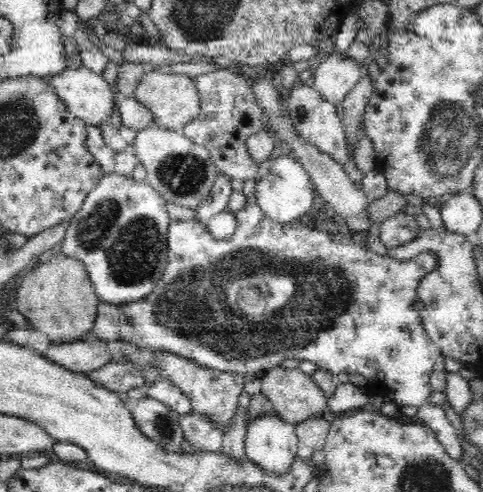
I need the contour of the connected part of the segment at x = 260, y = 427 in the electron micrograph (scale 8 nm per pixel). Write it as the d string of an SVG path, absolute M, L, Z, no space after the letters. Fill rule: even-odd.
M276 415L251 419L247 425L247 457L266 475L287 475L298 459L296 423L290 424Z

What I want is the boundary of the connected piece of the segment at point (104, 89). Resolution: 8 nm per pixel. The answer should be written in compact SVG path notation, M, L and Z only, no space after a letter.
M81 65L79 68L65 68L48 81L55 85L56 92L66 103L70 113L84 120L88 127L101 128L102 124L110 123L110 114L112 110L116 110L116 94L112 92L112 86L104 80L101 73L96 73Z

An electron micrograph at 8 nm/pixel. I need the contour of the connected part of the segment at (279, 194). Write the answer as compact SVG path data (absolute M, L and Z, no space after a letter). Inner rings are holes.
M279 154L272 159L270 172L257 182L255 196L257 204L264 214L276 222L292 223L305 214L310 213L314 206L314 184L306 170L293 158Z

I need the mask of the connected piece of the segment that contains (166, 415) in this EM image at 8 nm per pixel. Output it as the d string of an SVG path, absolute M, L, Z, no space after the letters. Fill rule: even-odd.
M148 396L129 403L129 409L136 426L140 429L140 434L170 455L184 454L182 451L184 435L178 412Z

